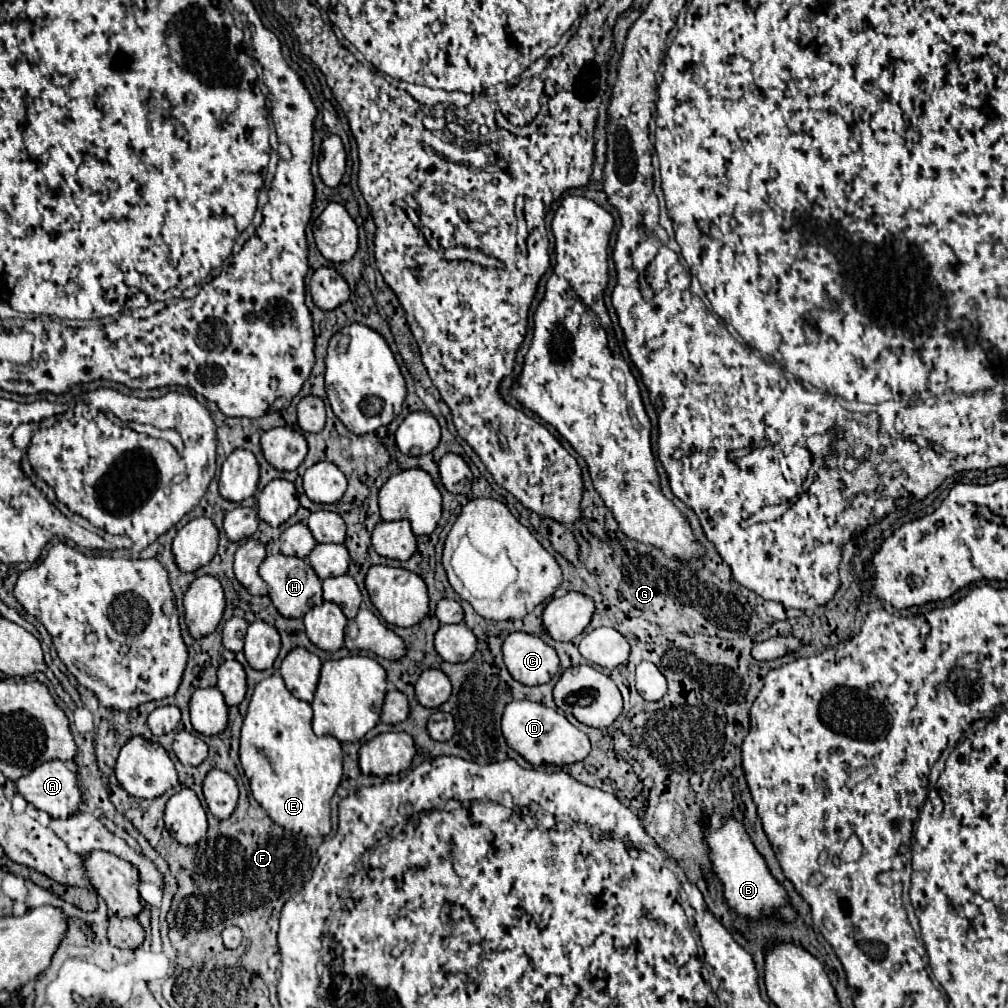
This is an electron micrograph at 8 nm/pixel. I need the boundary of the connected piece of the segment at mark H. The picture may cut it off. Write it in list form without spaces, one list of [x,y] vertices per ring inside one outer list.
[[[269,552],[267,558],[259,566],[259,574],[269,586],[269,596],[275,604],[275,608],[283,616],[303,616],[311,606],[321,604],[323,590],[321,590],[321,578],[315,574],[315,570],[297,556],[285,556],[281,552]]]

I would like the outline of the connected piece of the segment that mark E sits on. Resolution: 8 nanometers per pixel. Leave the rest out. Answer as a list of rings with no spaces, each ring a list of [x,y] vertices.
[[[273,672],[255,686],[247,716],[241,726],[241,764],[251,784],[253,798],[267,810],[275,824],[305,836],[327,836],[331,832],[329,802],[341,782],[343,750],[339,742],[325,742],[311,730],[311,704],[297,700],[285,686],[279,672]]]

